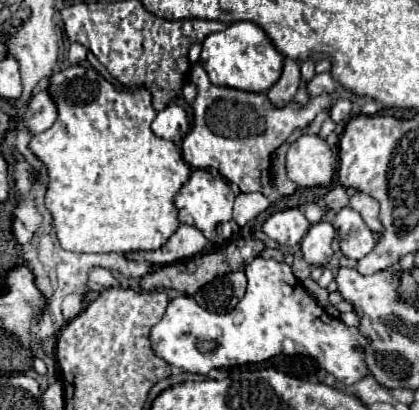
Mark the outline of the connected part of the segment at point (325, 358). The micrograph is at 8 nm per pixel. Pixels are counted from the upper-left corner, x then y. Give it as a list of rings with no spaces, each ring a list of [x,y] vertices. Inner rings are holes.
[[[256,256],[246,264],[244,272],[248,278],[246,294],[232,312],[214,314],[198,306],[190,296],[172,298],[162,320],[150,330],[152,350],[170,366],[194,374],[208,374],[212,368],[264,362],[278,354],[302,354],[318,360],[320,368],[344,384],[354,384],[368,376],[362,348],[366,348],[370,340],[358,328],[328,316],[318,300],[296,282],[286,262]],[[202,340],[214,340],[218,344],[216,350],[202,354],[198,350],[198,342]]]

